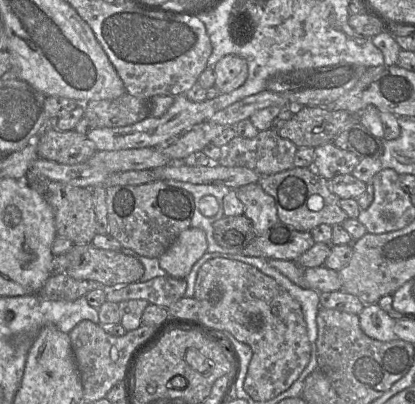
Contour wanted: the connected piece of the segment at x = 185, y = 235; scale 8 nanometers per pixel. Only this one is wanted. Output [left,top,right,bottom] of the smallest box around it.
[158,227,208,278]

